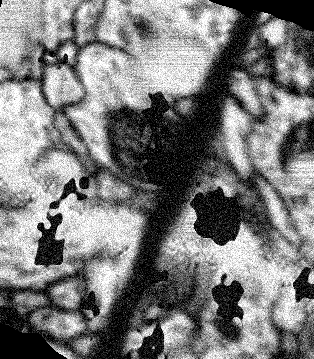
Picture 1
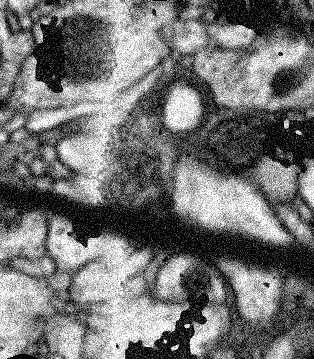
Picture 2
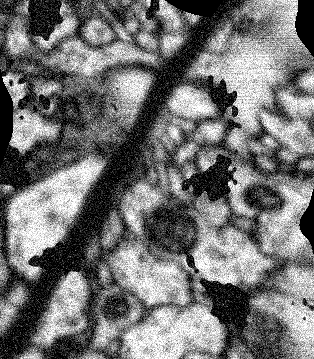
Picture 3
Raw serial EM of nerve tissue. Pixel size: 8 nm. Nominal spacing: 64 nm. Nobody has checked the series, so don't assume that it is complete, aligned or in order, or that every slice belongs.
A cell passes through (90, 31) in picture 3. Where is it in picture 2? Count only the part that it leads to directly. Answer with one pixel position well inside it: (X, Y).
(186, 37)

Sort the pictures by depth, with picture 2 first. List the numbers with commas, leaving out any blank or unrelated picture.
2, 1, 3

